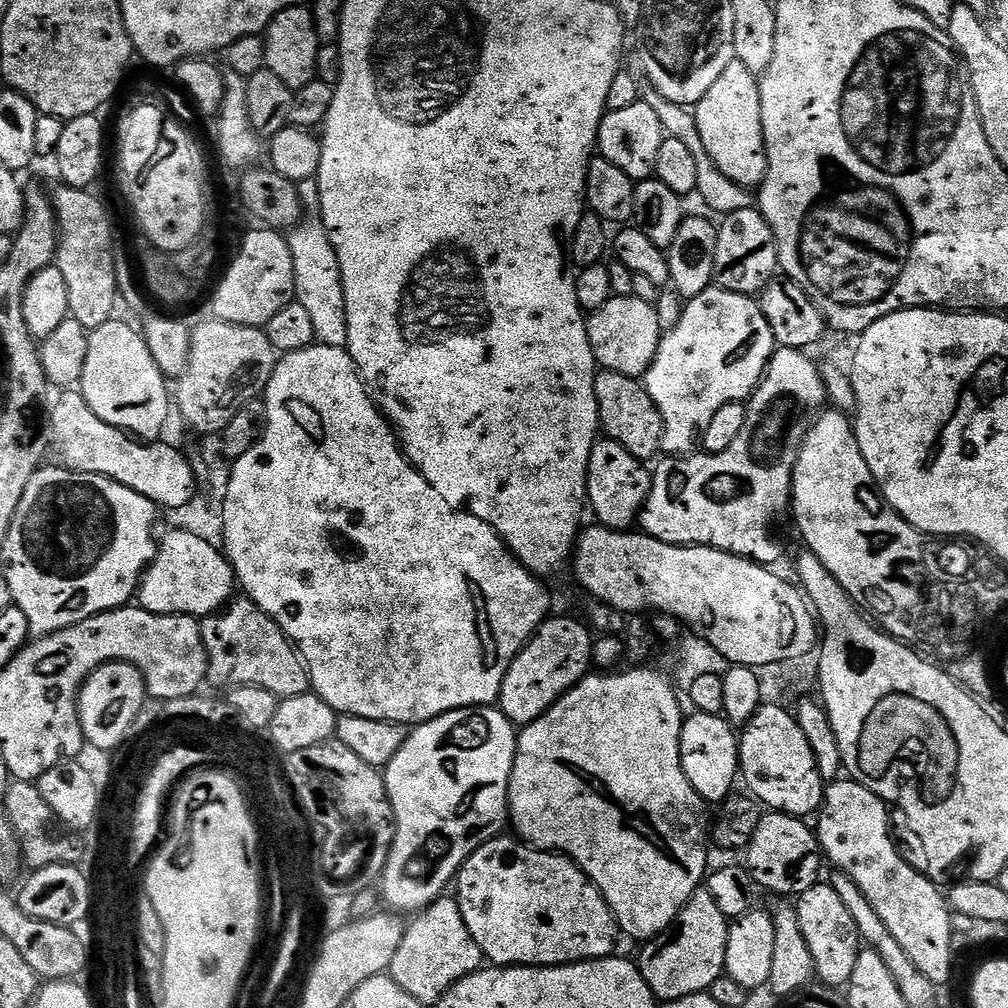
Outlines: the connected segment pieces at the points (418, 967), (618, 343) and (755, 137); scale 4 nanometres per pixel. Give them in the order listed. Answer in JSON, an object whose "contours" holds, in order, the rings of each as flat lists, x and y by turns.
{"contours":[[[454,898,436,900,413,920,416,921,405,927,402,946,398,946,398,954,394,954,390,975,410,998,422,1006,434,1006,459,980,480,971,485,958,478,942,474,942,474,934,466,927,460,903]],[[613,296,607,300,597,312,591,313,586,320,590,346,594,350,594,358,597,365,605,372,617,372,642,378,648,372,648,367,654,362,656,351,660,345,662,335,658,326,658,314,655,304,642,302,637,296]],[[736,59,722,70,714,86,706,90,706,98,694,105,694,123,706,146,706,154,722,170,722,174,749,190,759,189,768,176,768,155,764,149,762,130,762,98,760,81]]]}

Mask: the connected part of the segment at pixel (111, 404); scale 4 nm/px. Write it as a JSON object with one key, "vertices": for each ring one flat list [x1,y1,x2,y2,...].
{"vertices":[[119,318,109,320,101,328,91,329,78,391,83,394,90,410,94,410,94,414,102,422,131,434,141,442,156,442,163,437,160,435,168,424,168,408,170,412,169,381,162,374,162,370,158,370,158,362,154,362,143,335,137,329,135,332,130,325,123,324]]}

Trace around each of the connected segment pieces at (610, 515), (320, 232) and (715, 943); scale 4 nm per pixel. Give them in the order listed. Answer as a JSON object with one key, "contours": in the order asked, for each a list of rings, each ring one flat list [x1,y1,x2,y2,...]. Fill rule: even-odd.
{"contours":[[[607,438,597,439,590,454,588,467,588,499,590,512,597,516,599,523,605,528,613,528,622,532,633,527,632,524,641,519,644,503,652,489,652,472,645,461,634,458,618,442]],[[319,218,301,219,287,237,290,254,294,258,295,303,310,313,317,341,326,346,344,348,348,343,346,330,346,298,342,290,342,274,338,258]],[[701,886,677,914,672,926,655,940,649,940,643,945,644,953,638,959,638,967,657,1001,681,1000,687,996,707,993,714,982,725,975,729,923,729,917,718,910,714,894,710,894,707,887]]]}

